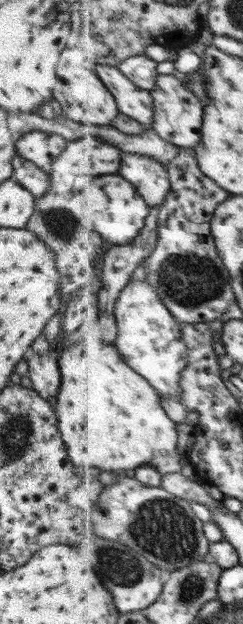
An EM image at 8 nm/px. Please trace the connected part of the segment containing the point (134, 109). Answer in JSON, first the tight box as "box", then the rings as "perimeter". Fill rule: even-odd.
{"box":[96,64,156,127],"perimeter":[[[98,64],[96,70],[103,83],[116,97],[120,113],[153,127],[156,109],[151,91],[141,89],[118,66]]]}

